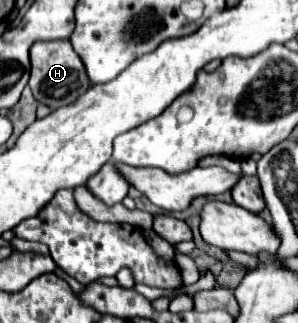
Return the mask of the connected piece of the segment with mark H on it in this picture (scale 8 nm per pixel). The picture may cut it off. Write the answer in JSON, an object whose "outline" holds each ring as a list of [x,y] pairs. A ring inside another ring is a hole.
{"outline":[[[69,39],[61,41],[37,41],[31,47],[31,79],[29,87],[33,91],[33,97],[39,103],[49,105],[51,109],[59,109],[63,105],[73,103],[85,89],[89,89],[89,79],[83,67],[83,61],[75,53]]]}

